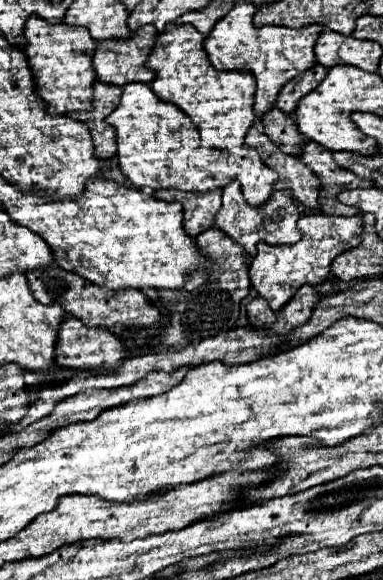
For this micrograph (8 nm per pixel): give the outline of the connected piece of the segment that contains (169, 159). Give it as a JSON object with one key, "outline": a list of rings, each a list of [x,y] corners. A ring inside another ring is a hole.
{"outline":[[[146,83],[126,85],[120,105],[106,117],[106,121],[116,129],[120,169],[136,187],[214,191],[226,187],[230,181],[238,181],[244,199],[252,207],[264,205],[274,193],[278,173],[262,163],[256,149],[245,143],[232,149],[202,147],[200,133],[190,117],[182,115],[176,105],[158,99]]]}

